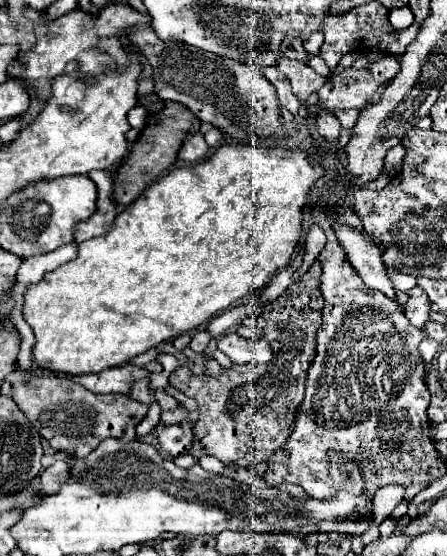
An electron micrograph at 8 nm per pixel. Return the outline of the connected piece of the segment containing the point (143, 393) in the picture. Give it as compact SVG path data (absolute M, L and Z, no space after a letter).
M146 381L134 383L134 387L132 387L132 399L134 399L134 401L140 401L140 403L146 405L146 407L150 407L152 403L158 403L158 401L154 399L154 393L146 387Z

